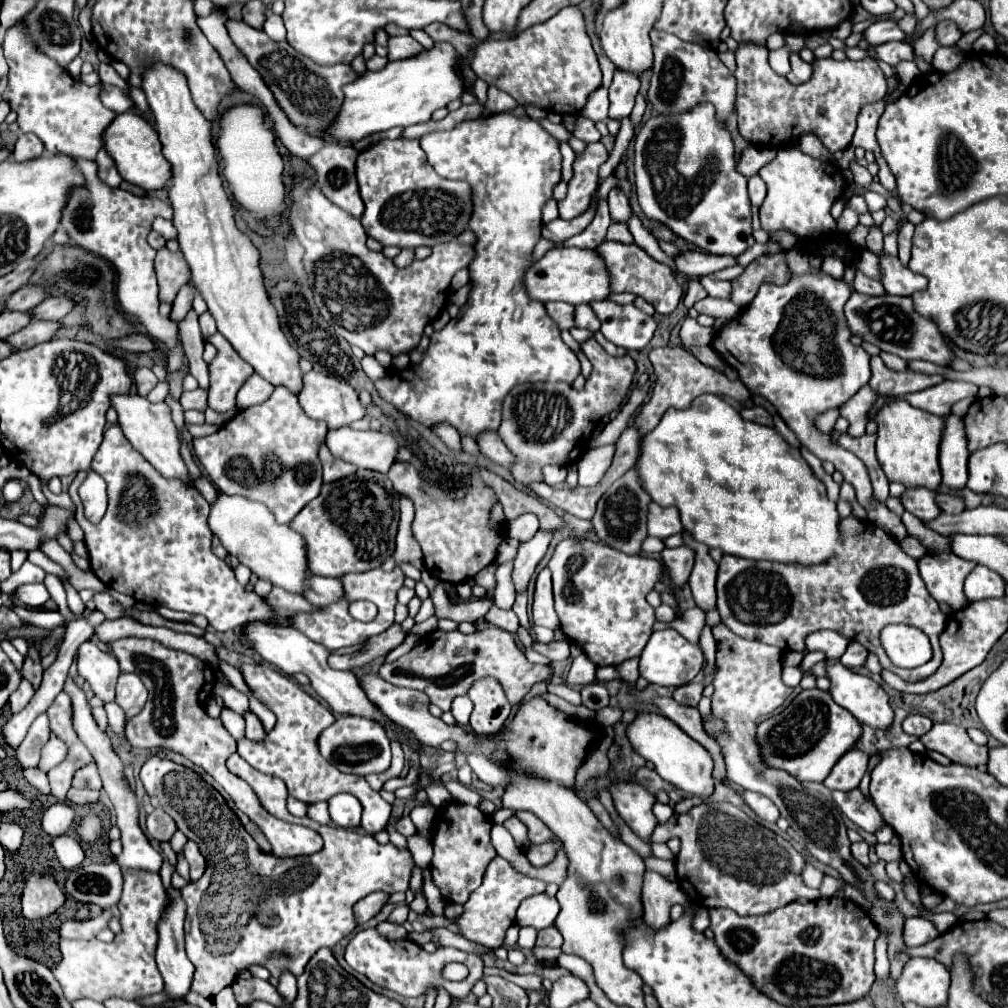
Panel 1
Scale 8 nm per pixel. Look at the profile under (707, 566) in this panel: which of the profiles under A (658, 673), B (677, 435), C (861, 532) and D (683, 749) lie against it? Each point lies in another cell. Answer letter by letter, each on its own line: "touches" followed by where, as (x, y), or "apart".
A: apart
B: touches (695, 539)
C: touches (715, 586)
D: apart

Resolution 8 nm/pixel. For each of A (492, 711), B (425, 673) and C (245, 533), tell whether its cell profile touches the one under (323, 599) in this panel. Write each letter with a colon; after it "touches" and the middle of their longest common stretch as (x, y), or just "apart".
A: apart
B: apart
C: touches (306, 585)

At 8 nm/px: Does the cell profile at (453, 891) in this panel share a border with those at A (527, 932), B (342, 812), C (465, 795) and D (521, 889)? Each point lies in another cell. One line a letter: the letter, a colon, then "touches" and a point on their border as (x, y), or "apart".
A: apart
B: apart
C: touches (465, 803)
D: touches (482, 879)

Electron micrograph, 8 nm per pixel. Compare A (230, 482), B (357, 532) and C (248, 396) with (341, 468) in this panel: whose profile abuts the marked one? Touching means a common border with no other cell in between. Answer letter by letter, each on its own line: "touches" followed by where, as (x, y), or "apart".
A: touches (319, 461)
B: touches (341, 477)
C: apart

